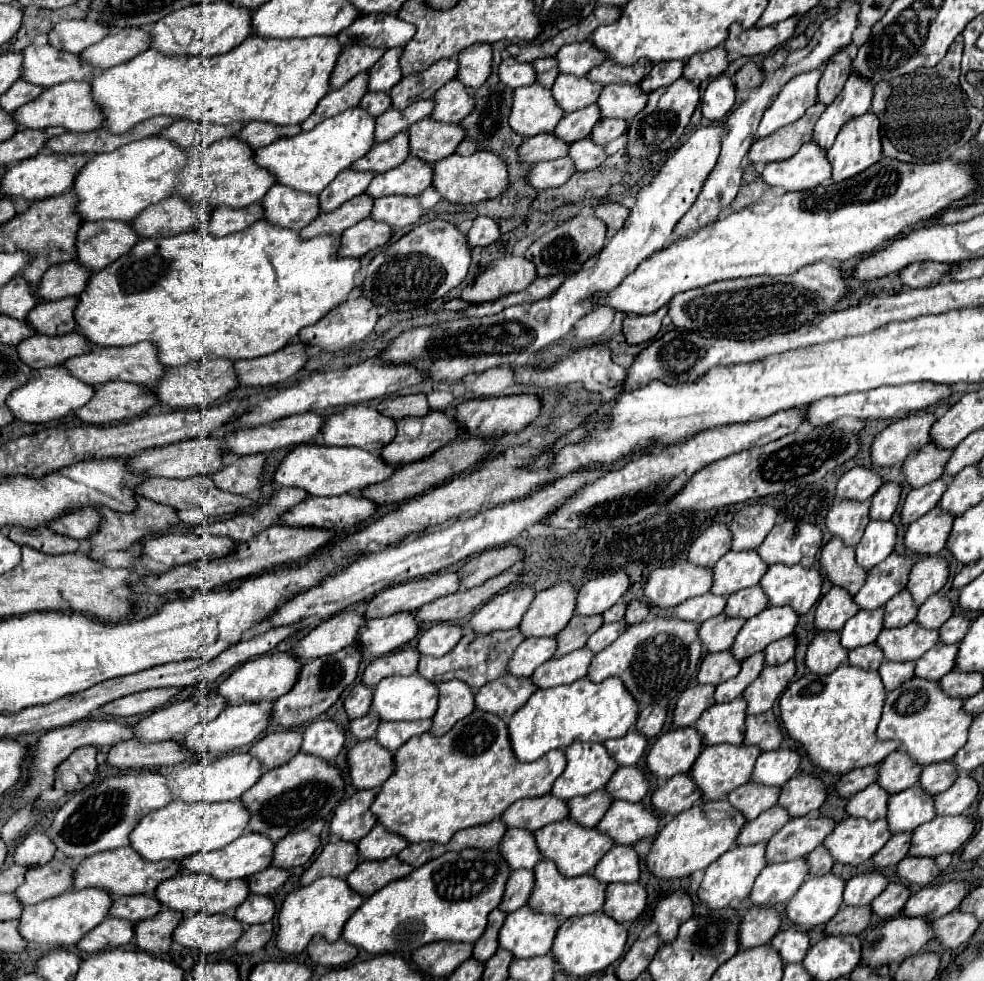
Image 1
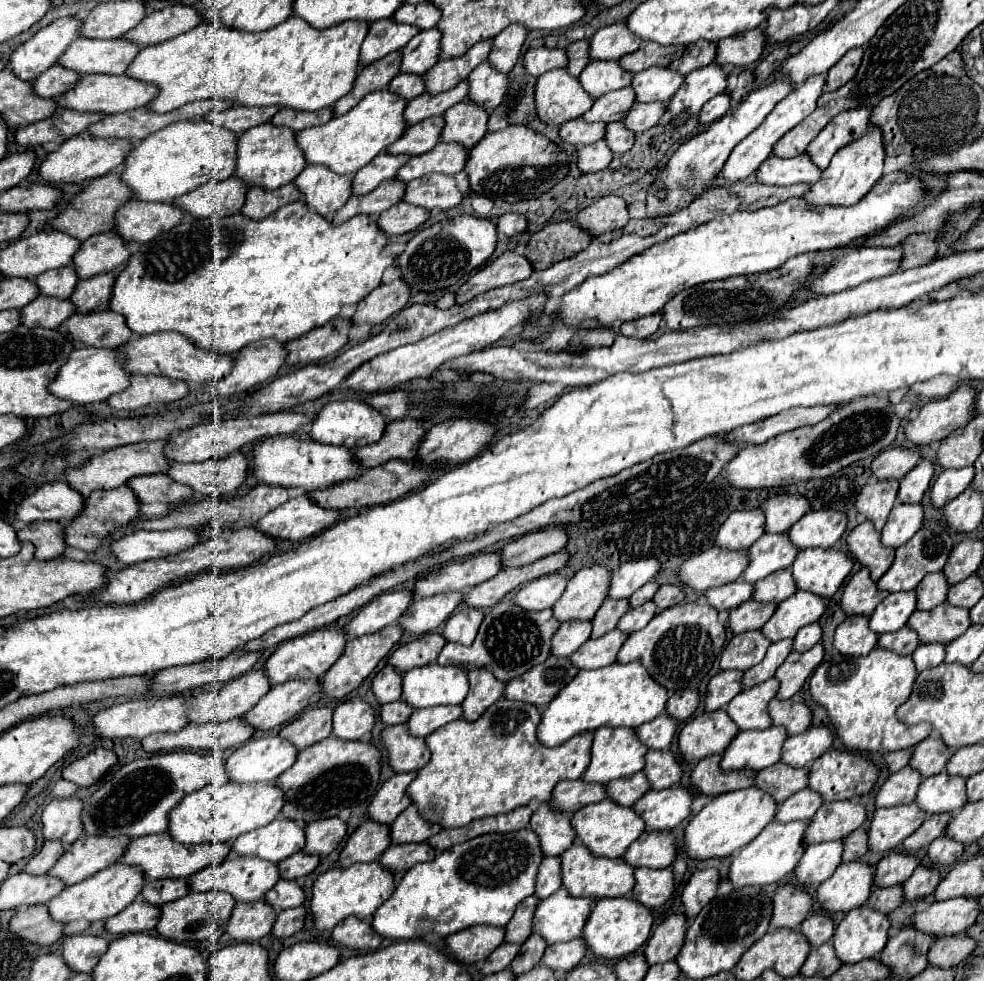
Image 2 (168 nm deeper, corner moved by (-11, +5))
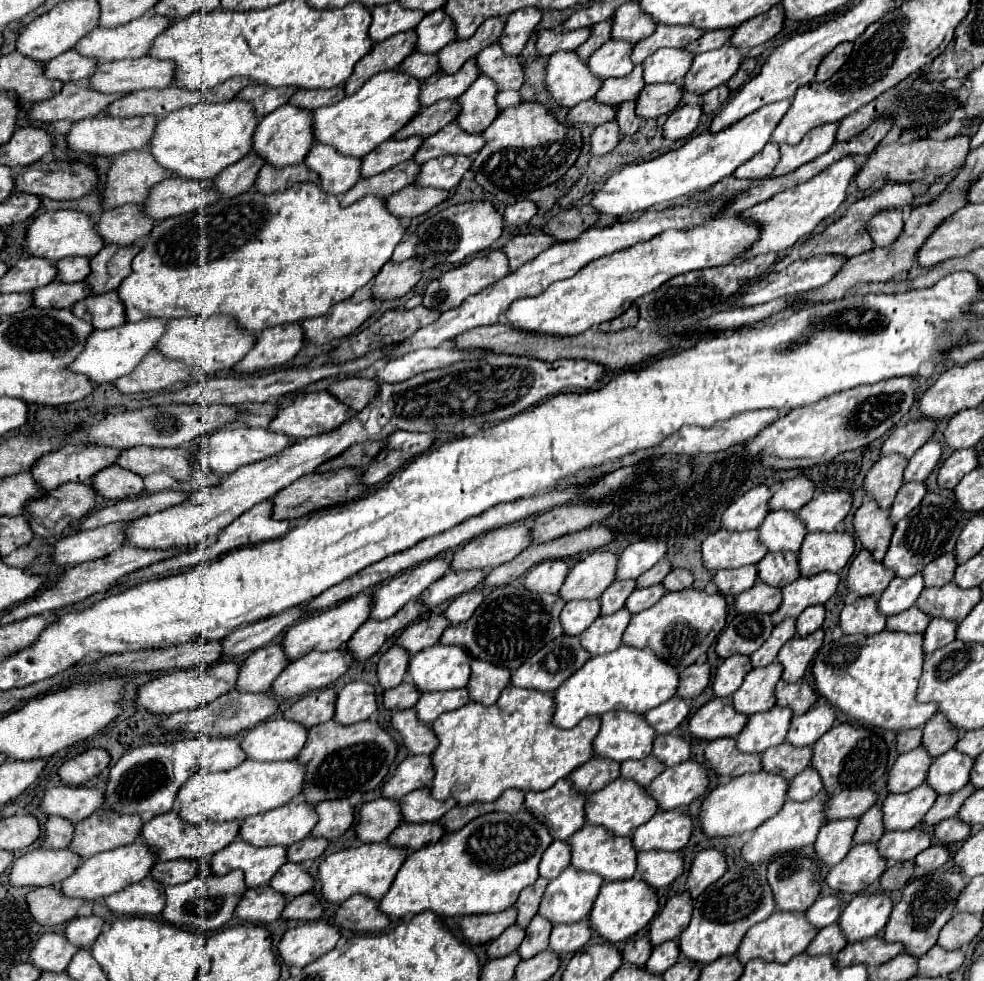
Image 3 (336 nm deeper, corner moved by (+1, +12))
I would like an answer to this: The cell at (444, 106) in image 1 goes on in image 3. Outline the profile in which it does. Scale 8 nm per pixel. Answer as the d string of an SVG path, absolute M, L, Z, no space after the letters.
M498 44L484 48L476 62L480 66L480 74L492 78L500 90L520 90L524 86L524 68L520 66L518 56L508 56Z

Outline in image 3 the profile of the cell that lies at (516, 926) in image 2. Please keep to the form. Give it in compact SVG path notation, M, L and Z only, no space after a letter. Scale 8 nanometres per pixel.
M538 878L538 882L534 882L532 886L528 886L528 888L520 894L520 898L518 898L518 902L516 902L516 910L518 910L516 924L524 926L524 928L530 924L530 920L536 916L536 912L538 912L538 908L540 908L540 900L542 900L542 894L544 894L546 886L548 886L548 880Z

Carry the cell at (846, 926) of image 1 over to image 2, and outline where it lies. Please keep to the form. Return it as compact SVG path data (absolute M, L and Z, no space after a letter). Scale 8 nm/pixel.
M902 885L890 887L890 889L874 889L866 901L866 907L876 909L884 915L894 911L902 903Z

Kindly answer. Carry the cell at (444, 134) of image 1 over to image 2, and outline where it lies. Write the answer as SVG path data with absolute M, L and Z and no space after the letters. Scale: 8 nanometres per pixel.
M462 101L444 113L444 143L460 143L472 149L486 135L488 113L470 101Z

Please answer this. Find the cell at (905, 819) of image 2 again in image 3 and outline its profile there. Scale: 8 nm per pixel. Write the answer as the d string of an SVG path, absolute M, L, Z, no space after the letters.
M928 784L904 794L890 794L882 804L886 830L910 830L920 826L924 814L934 806L936 798L938 794Z

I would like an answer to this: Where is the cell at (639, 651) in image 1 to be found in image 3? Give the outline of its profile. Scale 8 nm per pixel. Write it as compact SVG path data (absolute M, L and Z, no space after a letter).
M686 588L680 592L668 592L652 608L642 610L632 616L626 632L624 644L636 648L652 648L660 658L684 670L686 666L700 660L710 648L716 636L722 632L728 616L728 604L722 594L706 594L704 590Z

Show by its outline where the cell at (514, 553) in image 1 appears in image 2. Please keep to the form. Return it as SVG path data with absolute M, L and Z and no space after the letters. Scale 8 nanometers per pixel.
M560 527L544 529L544 531L534 531L526 533L510 543L506 543L498 553L502 559L502 569L506 567L522 567L528 563L534 563L540 557L558 553L564 549L568 541L568 535Z

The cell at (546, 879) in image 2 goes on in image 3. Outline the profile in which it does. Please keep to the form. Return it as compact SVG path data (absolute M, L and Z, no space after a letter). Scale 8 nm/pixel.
M554 840L542 856L540 876L548 878L548 880L556 878L562 870L566 870L570 866L570 860L572 860L572 852L570 852L568 842L566 840Z

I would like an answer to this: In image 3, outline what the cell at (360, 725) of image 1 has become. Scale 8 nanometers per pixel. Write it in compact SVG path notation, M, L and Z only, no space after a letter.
M402 682L396 688L390 688L384 692L384 706L388 710L404 710L404 708L414 708L420 698L420 690L412 686L412 682Z

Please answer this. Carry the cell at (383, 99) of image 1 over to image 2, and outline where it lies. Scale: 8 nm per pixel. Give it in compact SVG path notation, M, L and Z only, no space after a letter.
M400 73L390 81L388 91L392 91L392 93L404 97L406 101L410 101L410 99L424 93L424 83L422 83L420 75L404 75L404 73Z

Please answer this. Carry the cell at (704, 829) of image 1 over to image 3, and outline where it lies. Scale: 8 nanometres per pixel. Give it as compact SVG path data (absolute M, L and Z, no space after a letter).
M764 770L736 776L728 784L718 786L702 804L700 822L708 836L734 836L756 830L762 822L772 818L786 802L788 782L778 774L768 774Z

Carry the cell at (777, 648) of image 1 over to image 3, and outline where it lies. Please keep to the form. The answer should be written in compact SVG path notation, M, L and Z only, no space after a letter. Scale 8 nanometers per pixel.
M816 604L816 606L808 606L800 616L798 616L798 624L796 624L796 634L798 636L808 636L812 634L814 630L818 630L824 622L824 616L826 616L826 610L824 606Z

